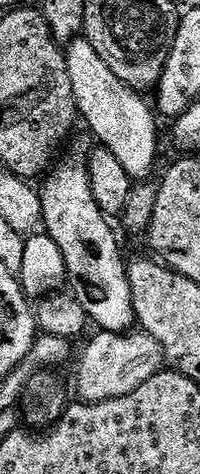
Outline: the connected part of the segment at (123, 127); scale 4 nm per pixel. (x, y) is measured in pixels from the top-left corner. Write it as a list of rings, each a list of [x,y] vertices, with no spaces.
[[[85,38],[73,40],[65,49],[68,76],[72,78],[74,101],[78,103],[78,116],[86,116],[86,124],[94,131],[93,139],[103,144],[103,149],[108,150],[109,155],[115,156],[124,166],[124,170],[135,181],[146,180],[154,172],[154,163],[158,160],[158,124],[154,121],[156,112],[153,107],[146,105],[147,97],[143,93],[136,92],[128,87],[108,66],[108,62],[96,50],[92,41]]]

